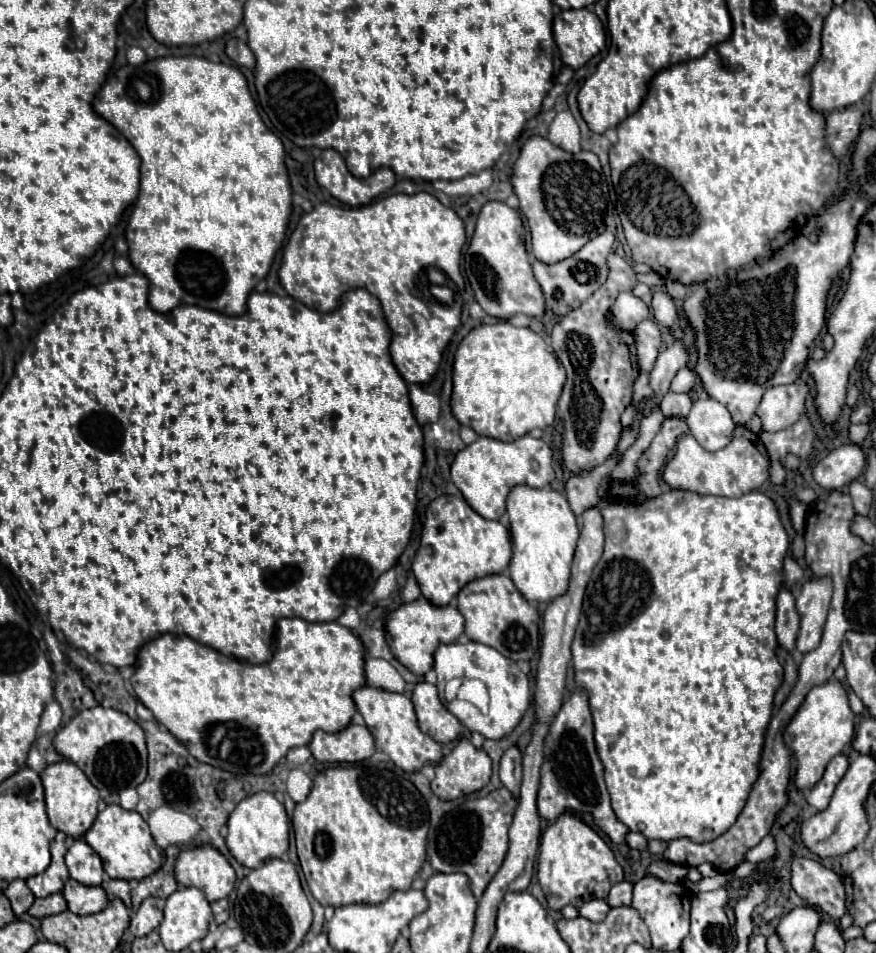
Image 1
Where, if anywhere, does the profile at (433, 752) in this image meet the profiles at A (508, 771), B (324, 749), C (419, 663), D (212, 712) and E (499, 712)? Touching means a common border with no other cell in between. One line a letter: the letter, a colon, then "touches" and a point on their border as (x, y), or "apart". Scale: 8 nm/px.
A: apart
B: touches (372, 737)
C: apart
D: touches (352, 696)
E: apart

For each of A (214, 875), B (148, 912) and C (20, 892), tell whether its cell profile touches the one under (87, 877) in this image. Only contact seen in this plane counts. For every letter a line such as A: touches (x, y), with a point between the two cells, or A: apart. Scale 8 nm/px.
A: apart
B: apart
C: apart

